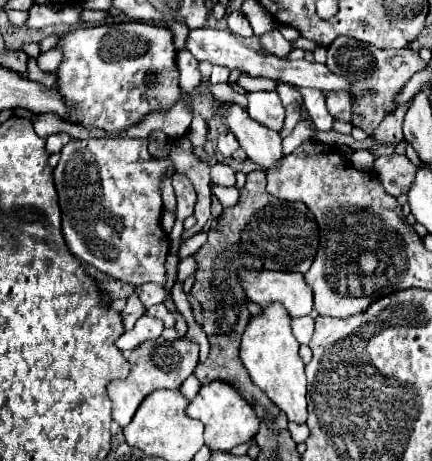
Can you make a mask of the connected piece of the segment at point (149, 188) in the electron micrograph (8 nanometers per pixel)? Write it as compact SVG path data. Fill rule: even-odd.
M72 139L68 145L64 145L64 149L60 151L60 161L54 169L54 185L56 185L56 191L58 191L58 197L60 197L60 209L62 209L62 231L64 231L64 239L70 247L70 251L84 263L88 265L94 265L98 271L102 273L108 273L124 283L132 283L132 285L144 285L148 281L152 283L158 283L158 285L164 285L164 261L166 261L166 255L168 255L168 247L170 247L170 239L168 235L164 233L164 229L160 227L160 217L162 217L162 199L160 199L160 179L164 173L174 173L174 167L172 167L172 161L166 159L166 161L158 161L154 159L148 149L146 149L148 141L146 139Z

